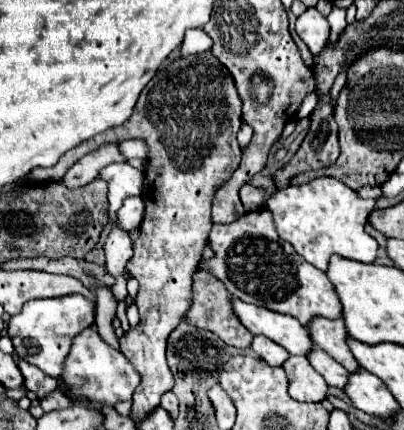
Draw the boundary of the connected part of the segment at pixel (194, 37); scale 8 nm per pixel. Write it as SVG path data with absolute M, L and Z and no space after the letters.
M192 28L184 36L184 42L180 46L180 58L186 58L190 54L198 54L198 52L206 52L206 50L212 50L210 36L202 28Z

